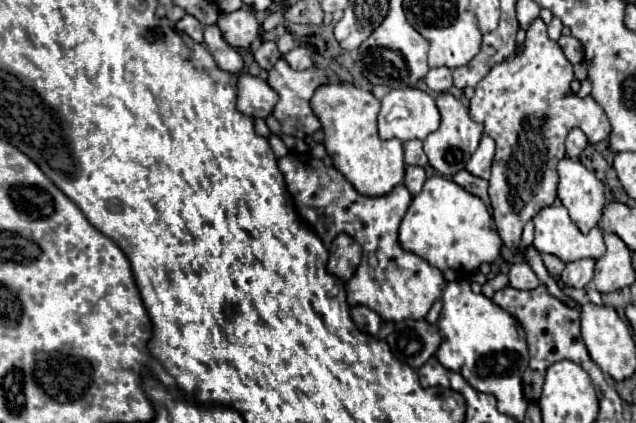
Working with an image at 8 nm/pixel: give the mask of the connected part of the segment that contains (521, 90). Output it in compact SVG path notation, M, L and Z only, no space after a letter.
M537 18L531 22L525 42L521 44L521 52L513 56L511 62L495 64L489 74L475 86L475 96L469 104L469 114L475 122L485 124L485 134L495 140L495 156L491 164L491 178L489 178L489 198L493 208L495 228L505 246L517 250L521 230L525 222L529 222L541 208L551 206L557 198L557 162L565 156L565 138L573 128L581 128L583 134L589 138L591 144L603 142L611 134L611 124L595 104L591 96L579 98L577 94L569 94L569 82L573 80L573 64L567 60L563 50L555 40L547 34L547 24Z

